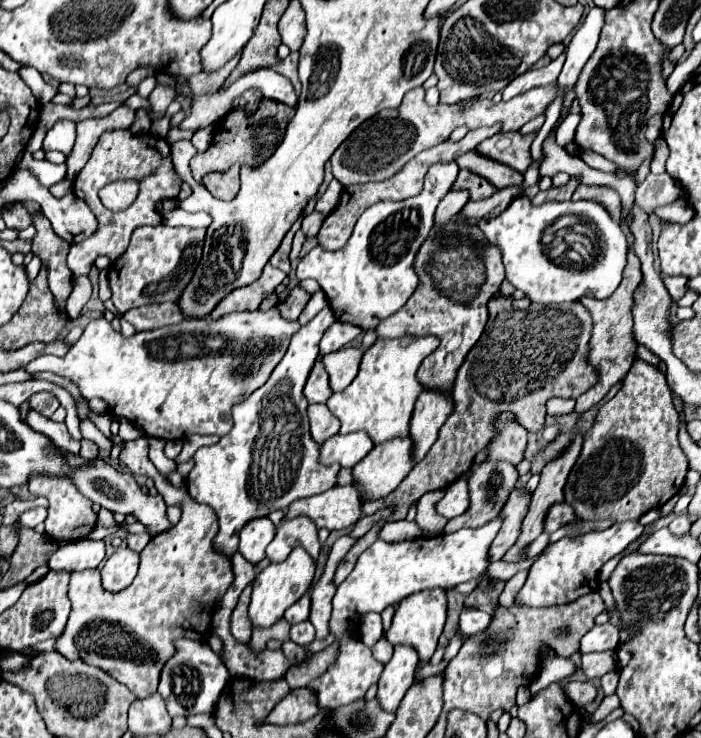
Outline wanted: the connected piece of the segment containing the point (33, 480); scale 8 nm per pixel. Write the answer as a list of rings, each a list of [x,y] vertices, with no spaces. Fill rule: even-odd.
[[[32,473],[28,479],[30,485],[30,493],[36,497],[46,497],[50,501],[48,507],[48,517],[44,521],[46,525],[46,535],[52,541],[62,541],[62,539],[82,539],[86,537],[94,525],[96,525],[96,513],[92,511],[92,501],[86,499],[70,481],[70,477],[66,475],[44,475],[44,473]]]

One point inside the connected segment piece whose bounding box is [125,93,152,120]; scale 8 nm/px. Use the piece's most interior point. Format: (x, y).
(135, 102)

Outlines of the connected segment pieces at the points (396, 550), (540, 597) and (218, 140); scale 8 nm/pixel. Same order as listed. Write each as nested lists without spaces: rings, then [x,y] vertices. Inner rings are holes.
[[[502,513],[478,529],[460,529],[456,533],[440,535],[434,539],[418,537],[400,543],[386,543],[378,539],[360,555],[354,571],[348,575],[350,581],[344,581],[338,587],[330,629],[358,629],[360,619],[366,611],[382,613],[388,605],[398,605],[404,597],[412,593],[434,587],[450,589],[474,577],[480,577],[490,565],[488,547],[500,527]]]
[[[622,521],[602,533],[586,533],[576,539],[560,539],[548,545],[546,553],[532,565],[524,587],[518,593],[518,603],[528,607],[552,607],[568,605],[592,591],[598,591],[598,573],[602,565],[614,555],[622,553],[644,531],[640,521]],[[584,589],[584,591],[582,591]]]
[[[262,99],[260,111],[252,115],[252,119],[248,119],[242,111],[236,111],[236,115],[226,115],[216,123],[214,141],[208,147],[208,151],[194,155],[190,161],[190,171],[194,181],[203,184],[202,177],[206,173],[226,171],[232,163],[256,163],[256,165],[264,163],[264,159],[268,159],[268,155],[276,151],[292,117],[294,117],[294,109],[282,103],[276,103],[272,99]]]

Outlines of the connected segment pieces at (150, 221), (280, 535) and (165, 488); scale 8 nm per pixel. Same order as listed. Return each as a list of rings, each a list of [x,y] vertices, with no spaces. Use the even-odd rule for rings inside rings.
[[[128,129],[104,131],[98,145],[94,147],[88,163],[84,165],[84,169],[78,173],[78,177],[74,181],[74,191],[78,193],[80,199],[86,201],[86,205],[92,209],[92,213],[98,219],[98,231],[92,237],[70,247],[68,267],[72,269],[72,273],[88,275],[96,257],[100,257],[100,255],[106,255],[114,261],[116,257],[120,257],[126,251],[134,229],[138,229],[142,225],[160,225],[162,217],[156,211],[156,203],[162,199],[178,197],[180,185],[182,185],[182,177],[176,173],[176,169],[172,165],[170,145],[166,143],[166,139],[154,137],[150,133],[134,135]],[[116,179],[140,179],[140,193],[138,193],[136,201],[128,209],[118,211],[118,213],[106,209],[98,197],[98,191]]]
[[[300,515],[294,519],[282,521],[282,525],[276,529],[276,537],[272,543],[266,547],[266,557],[272,563],[284,561],[284,557],[290,555],[294,547],[304,547],[314,559],[318,559],[320,553],[320,543],[318,543],[318,529],[312,523],[312,519]]]
[[[146,437],[126,441],[120,449],[120,461],[128,467],[130,473],[152,477],[154,485],[156,485],[158,493],[164,497],[166,505],[182,503],[182,519],[166,533],[160,533],[150,539],[150,543],[140,551],[140,569],[138,569],[136,579],[132,581],[130,587],[126,587],[120,593],[108,593],[102,589],[98,569],[70,573],[68,597],[72,601],[72,611],[70,611],[70,617],[68,617],[68,623],[62,631],[62,635],[56,639],[56,651],[70,661],[80,659],[88,665],[100,667],[110,677],[114,677],[118,683],[126,685],[136,697],[148,697],[148,695],[156,693],[160,671],[162,671],[164,663],[172,657],[172,651],[174,651],[172,641],[174,639],[192,635],[194,639],[206,641],[208,633],[202,629],[210,629],[212,611],[214,611],[216,603],[220,603],[224,591],[232,585],[234,573],[230,567],[232,563],[228,563],[228,559],[224,559],[224,555],[216,555],[216,551],[212,551],[212,539],[216,533],[216,513],[208,505],[192,503],[192,497],[188,495],[188,491],[184,487],[176,489],[170,485],[168,479],[164,479],[160,475],[160,471],[148,459]]]

